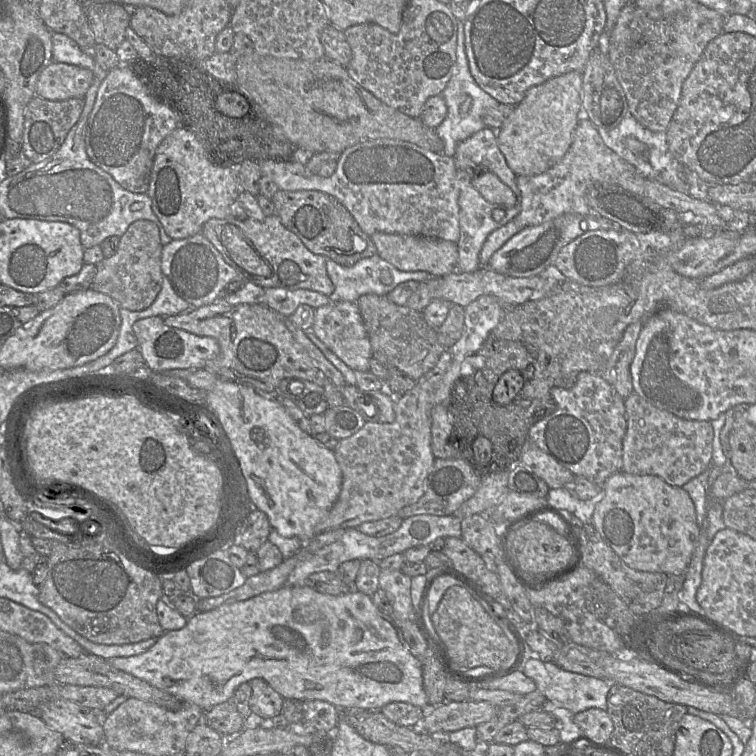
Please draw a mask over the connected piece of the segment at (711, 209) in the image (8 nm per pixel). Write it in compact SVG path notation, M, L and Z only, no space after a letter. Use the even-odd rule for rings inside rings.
M582 116L576 126L573 134L572 144L564 157L552 166L549 170L538 175L520 175L517 176L517 186L522 196L522 209L520 213L512 220L524 227L540 225L544 222L555 219L563 214L576 213L580 215L592 214L587 202L587 189L595 182L603 182L612 185L618 185L632 193L646 197L660 206L672 210L679 215L679 220L683 226L696 225L714 229L727 228L737 214L750 212L735 212L728 206L718 206L709 200L702 200L685 193L673 190L656 179L650 179L640 173L632 164L619 156L615 151L609 148L597 127L586 116Z

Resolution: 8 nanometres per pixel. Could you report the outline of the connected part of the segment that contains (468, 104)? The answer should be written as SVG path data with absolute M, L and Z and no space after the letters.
M458 20L457 24L458 31L454 73L441 93L447 105L447 116L444 121L435 128L435 132L444 142L444 155L453 158L455 158L459 143L487 127L483 122L483 114L485 110L496 107L500 104L499 101L485 92L474 80L469 69L468 59L465 52L464 25L460 20Z

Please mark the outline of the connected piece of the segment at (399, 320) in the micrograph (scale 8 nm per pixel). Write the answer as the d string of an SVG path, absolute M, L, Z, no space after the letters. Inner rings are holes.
M365 294L357 300L372 349L372 357L383 366L394 367L418 381L438 362L445 348L438 342L436 330L425 321L421 312L391 302L386 295Z

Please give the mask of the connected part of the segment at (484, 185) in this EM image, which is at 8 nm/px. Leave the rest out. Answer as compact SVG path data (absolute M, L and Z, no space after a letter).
M492 171L476 175L471 182L485 199L493 204L498 204L498 208L506 210L516 204L517 198L514 191Z

